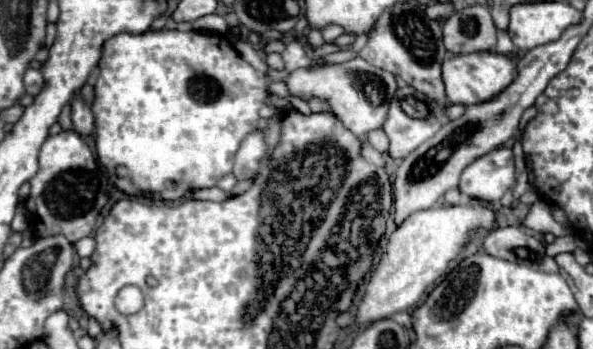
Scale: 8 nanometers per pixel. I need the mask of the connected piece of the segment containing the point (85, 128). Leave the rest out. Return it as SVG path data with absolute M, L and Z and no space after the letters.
M75 93L73 101L71 101L71 119L73 119L73 129L79 135L89 135L95 127L93 113L91 113L89 105L83 101L83 97L79 93Z

